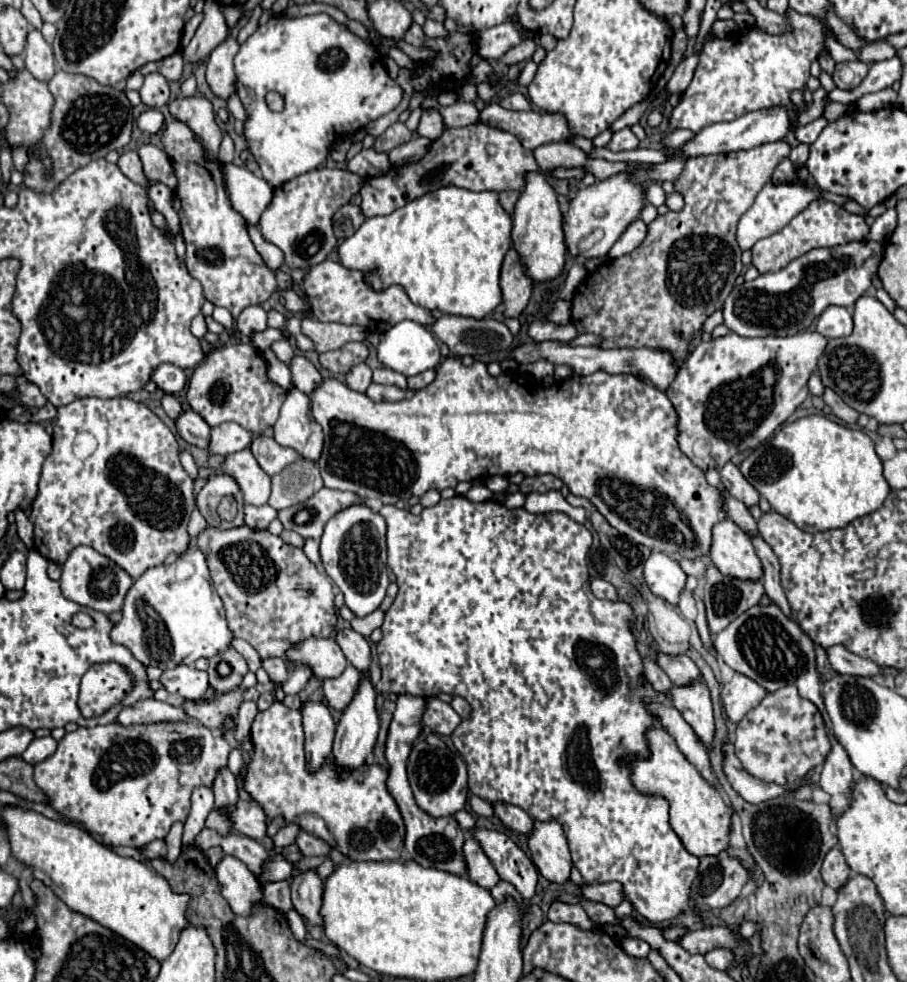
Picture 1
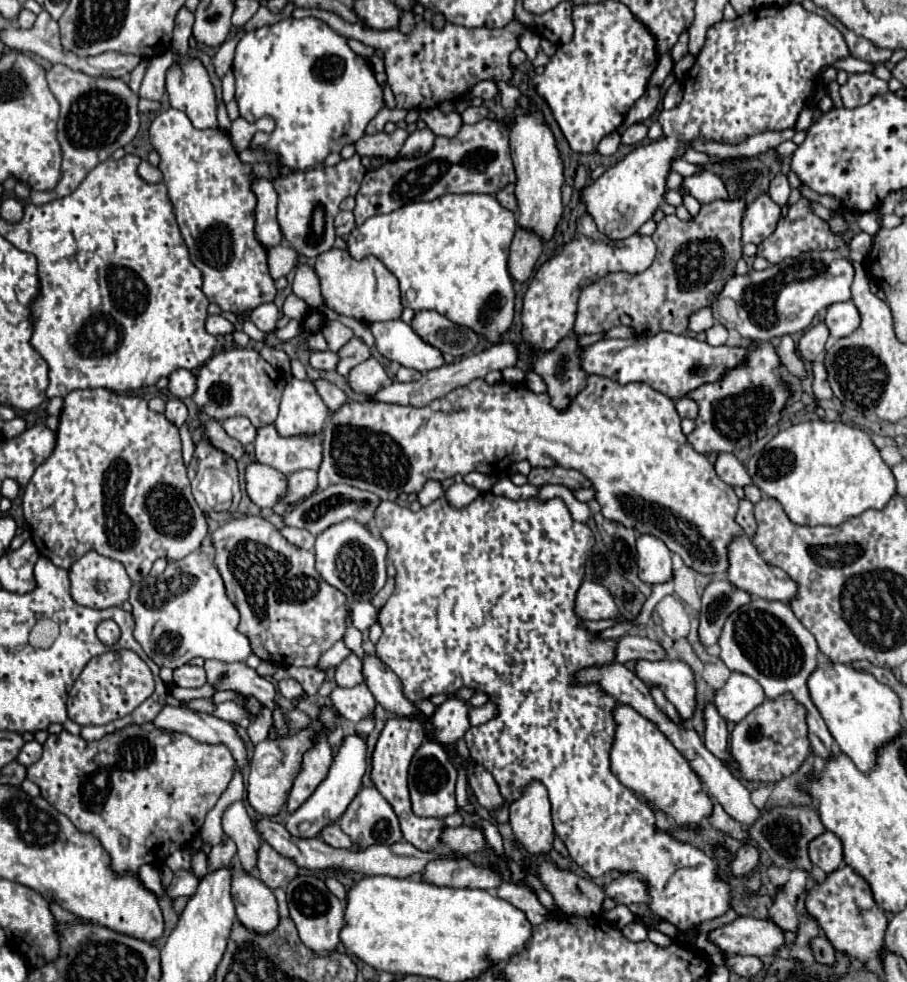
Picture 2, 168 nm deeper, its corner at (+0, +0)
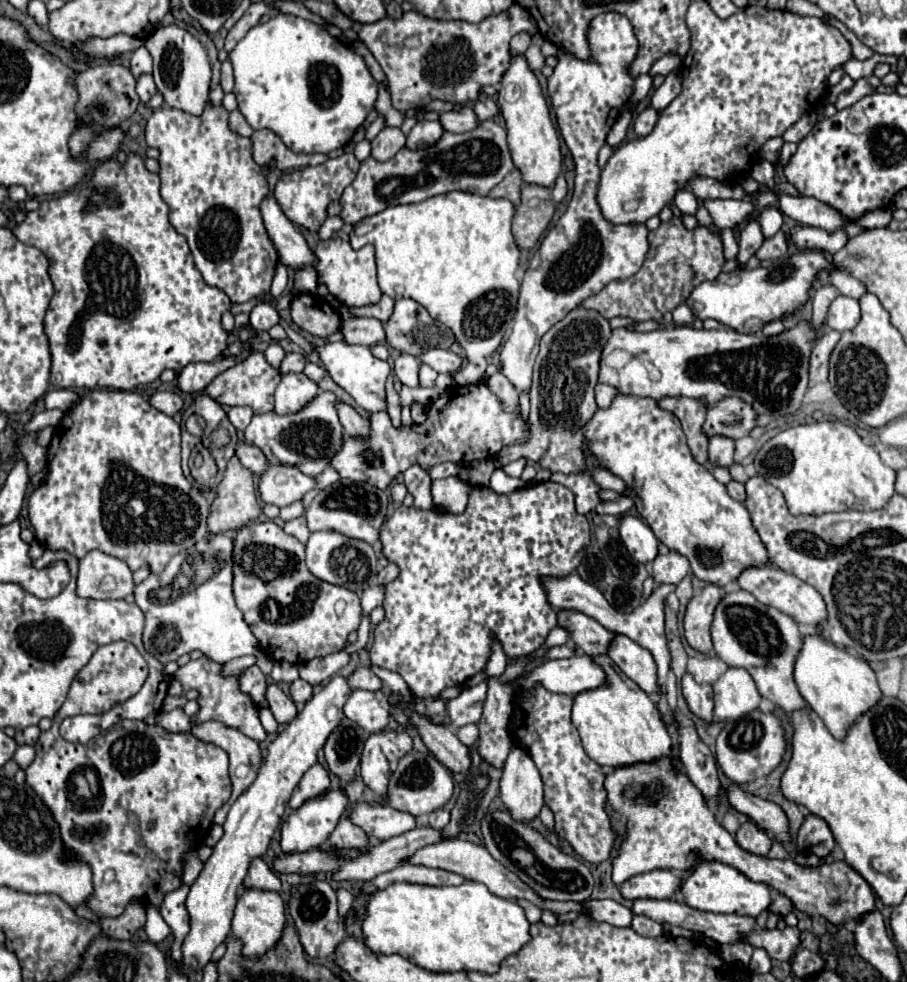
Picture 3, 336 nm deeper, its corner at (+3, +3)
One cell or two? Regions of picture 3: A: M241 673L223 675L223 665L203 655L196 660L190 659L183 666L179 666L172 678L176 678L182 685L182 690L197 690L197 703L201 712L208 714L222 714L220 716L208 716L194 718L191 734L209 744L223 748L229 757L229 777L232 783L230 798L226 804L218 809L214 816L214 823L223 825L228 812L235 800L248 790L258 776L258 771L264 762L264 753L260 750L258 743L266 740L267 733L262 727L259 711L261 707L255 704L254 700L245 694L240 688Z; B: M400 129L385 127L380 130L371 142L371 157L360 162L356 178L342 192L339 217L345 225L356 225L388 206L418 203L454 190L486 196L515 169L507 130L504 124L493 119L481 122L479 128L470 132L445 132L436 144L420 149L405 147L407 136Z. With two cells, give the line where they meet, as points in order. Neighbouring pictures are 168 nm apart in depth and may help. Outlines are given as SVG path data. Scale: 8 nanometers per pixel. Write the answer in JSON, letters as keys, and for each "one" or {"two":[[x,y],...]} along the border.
{"A":{"two":[[194,719],[196,722],[220,721],[224,725],[233,727],[258,742]]},"B":{"two":[[404,147],[384,161],[371,157]]}}

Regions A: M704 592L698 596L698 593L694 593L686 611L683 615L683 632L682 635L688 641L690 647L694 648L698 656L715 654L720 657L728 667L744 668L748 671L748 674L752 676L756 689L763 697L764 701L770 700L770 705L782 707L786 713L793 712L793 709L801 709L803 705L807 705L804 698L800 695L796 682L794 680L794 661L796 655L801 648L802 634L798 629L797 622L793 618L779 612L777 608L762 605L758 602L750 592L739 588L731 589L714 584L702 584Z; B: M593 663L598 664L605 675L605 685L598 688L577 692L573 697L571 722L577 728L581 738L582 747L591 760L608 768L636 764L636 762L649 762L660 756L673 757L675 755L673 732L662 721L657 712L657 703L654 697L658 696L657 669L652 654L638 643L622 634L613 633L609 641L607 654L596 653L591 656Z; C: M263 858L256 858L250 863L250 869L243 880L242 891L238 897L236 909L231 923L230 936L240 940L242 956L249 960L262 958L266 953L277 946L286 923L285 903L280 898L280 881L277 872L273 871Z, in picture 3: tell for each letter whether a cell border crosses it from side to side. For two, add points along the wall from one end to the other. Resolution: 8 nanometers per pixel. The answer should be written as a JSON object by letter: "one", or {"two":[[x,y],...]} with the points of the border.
{"A":{"two":[[727,590],[715,606],[709,626],[713,651]]},"B":{"two":[[607,654],[620,670],[648,694],[654,696]]},"C":{"two":[[242,889],[255,888],[278,893]]}}

